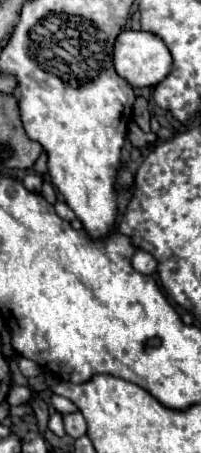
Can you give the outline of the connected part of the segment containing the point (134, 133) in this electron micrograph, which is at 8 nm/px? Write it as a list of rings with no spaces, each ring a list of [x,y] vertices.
[[[132,121],[128,125],[128,139],[134,147],[146,147],[146,145],[153,144],[157,140],[157,135],[153,132],[145,133]]]

